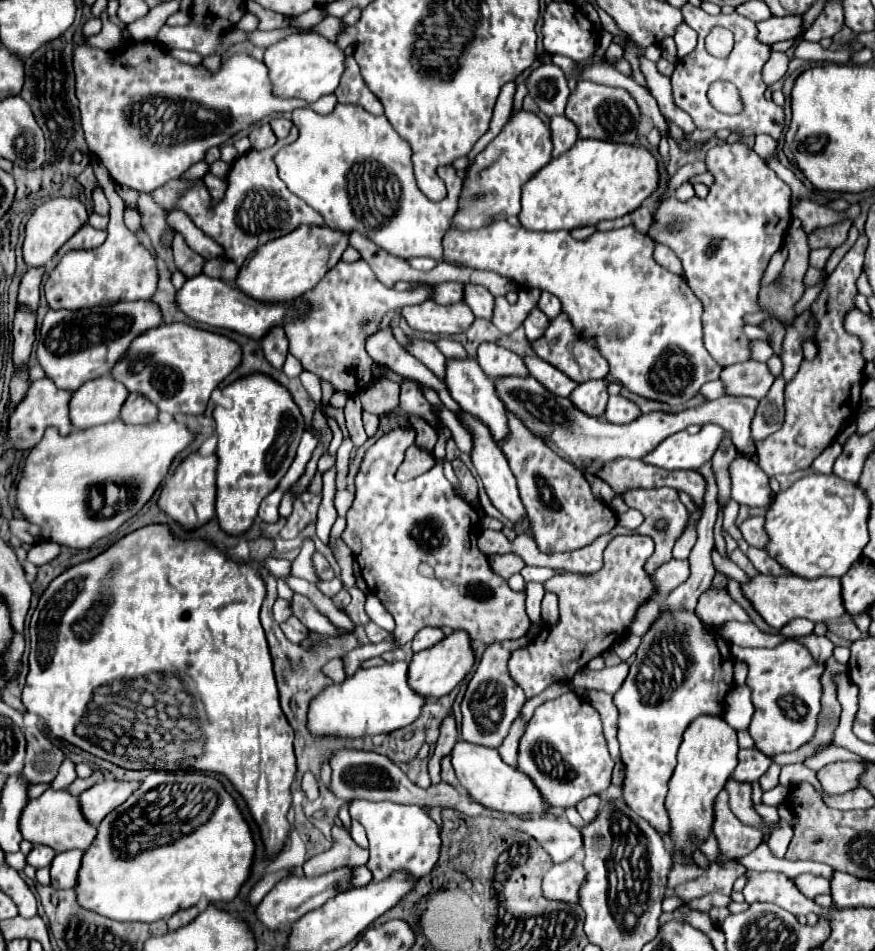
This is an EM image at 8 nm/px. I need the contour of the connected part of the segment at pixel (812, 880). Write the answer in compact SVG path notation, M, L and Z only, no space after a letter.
M801 874L801 876L795 876L793 882L799 888L799 892L805 894L807 898L815 898L817 894L829 894L829 880L823 876Z

